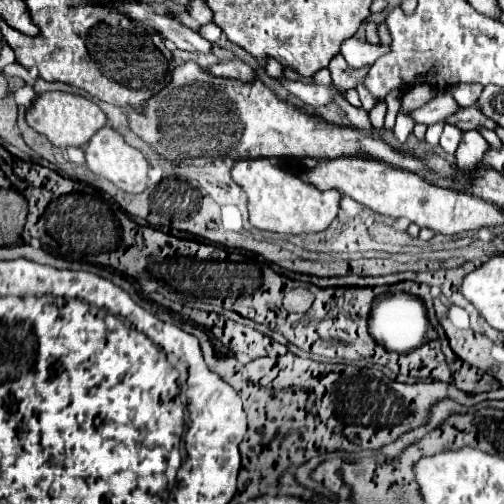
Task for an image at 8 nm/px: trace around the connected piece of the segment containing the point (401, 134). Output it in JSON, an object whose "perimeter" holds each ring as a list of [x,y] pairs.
{"perimeter":[[[399,113],[396,118],[393,132],[396,138],[405,143],[408,136],[412,133],[415,122],[406,114]]]}

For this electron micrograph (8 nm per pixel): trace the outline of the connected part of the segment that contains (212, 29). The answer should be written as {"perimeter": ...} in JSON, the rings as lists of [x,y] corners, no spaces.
{"perimeter":[[[208,22],[208,24],[204,24],[204,26],[200,26],[198,28],[198,32],[200,32],[200,36],[202,38],[206,38],[208,42],[216,42],[218,38],[220,38],[220,34],[222,34],[222,30],[218,30],[218,26],[216,24],[212,24],[212,22]]]}

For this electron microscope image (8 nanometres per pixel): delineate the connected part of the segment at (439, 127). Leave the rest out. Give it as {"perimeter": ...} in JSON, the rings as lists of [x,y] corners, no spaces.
{"perimeter":[[[437,122],[427,128],[425,140],[432,146],[439,144],[445,122]]]}

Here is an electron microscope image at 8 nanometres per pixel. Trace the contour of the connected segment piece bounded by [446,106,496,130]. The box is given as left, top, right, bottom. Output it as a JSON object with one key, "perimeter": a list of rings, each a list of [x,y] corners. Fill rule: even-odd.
{"perimeter":[[[470,106],[470,108],[458,108],[458,112],[454,112],[454,116],[450,116],[450,120],[446,120],[446,122],[454,124],[456,128],[462,128],[462,130],[476,130],[478,126],[486,126],[490,130],[496,128],[492,124],[492,120],[482,116],[474,106]]]}

